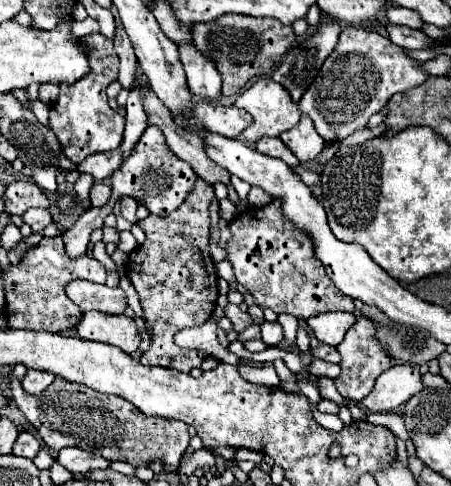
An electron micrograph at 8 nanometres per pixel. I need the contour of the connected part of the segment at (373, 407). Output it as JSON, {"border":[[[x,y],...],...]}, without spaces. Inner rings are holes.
{"border":[[[395,365],[377,377],[375,387],[361,401],[361,405],[369,411],[389,413],[399,409],[403,403],[407,403],[423,387],[425,385],[421,381],[421,373],[415,367]]]}

